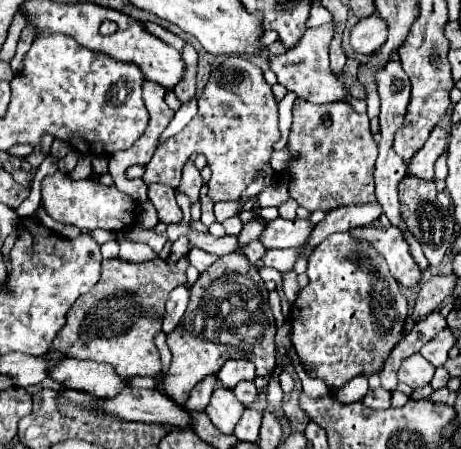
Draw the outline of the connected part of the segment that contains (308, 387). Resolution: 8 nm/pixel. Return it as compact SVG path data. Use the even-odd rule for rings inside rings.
M293 356L292 364L295 368L298 378L302 383L302 390L313 399L317 399L329 392L329 388L326 386L324 381L321 379L313 379L308 377L303 367L300 364L297 356Z

